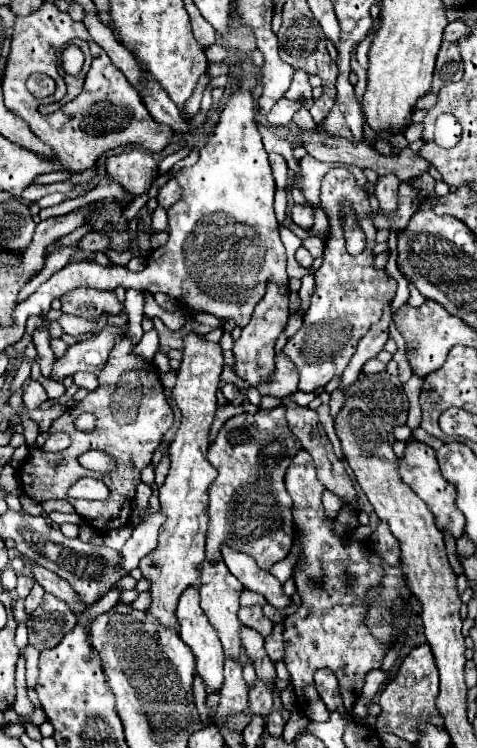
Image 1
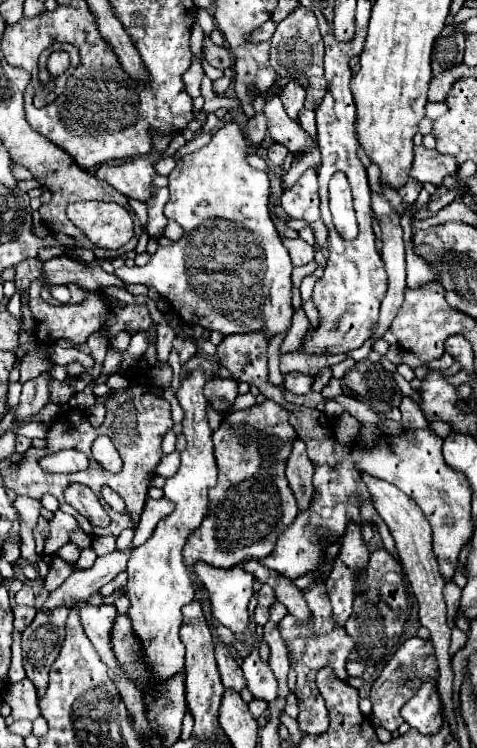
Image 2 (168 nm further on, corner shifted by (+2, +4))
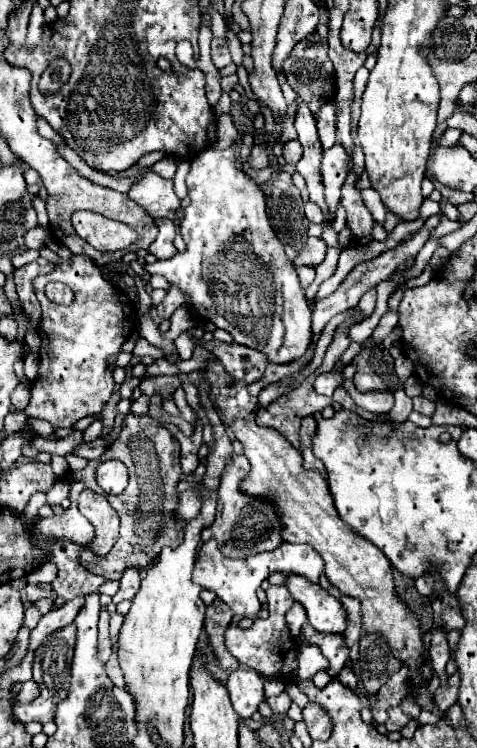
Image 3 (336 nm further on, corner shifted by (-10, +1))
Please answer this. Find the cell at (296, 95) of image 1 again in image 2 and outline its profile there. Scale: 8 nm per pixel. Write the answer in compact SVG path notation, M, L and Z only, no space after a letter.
M290 80L280 94L280 100L284 104L286 114L296 122L298 122L298 112L304 106L304 98L306 98L306 90L302 88L302 84L298 80Z

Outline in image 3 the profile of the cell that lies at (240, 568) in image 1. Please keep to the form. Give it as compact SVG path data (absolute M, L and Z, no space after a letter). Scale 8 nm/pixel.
M294 573L286 577L286 587L292 599L306 609L308 621L316 631L344 633L346 611L336 597L332 597L320 585L308 583L308 579Z

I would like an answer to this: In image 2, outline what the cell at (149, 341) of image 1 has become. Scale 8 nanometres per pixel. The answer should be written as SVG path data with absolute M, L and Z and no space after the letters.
M108 348L108 354L106 354L104 366L102 366L102 374L108 374L108 372L118 372L120 362L122 362L122 352L116 352L116 350Z

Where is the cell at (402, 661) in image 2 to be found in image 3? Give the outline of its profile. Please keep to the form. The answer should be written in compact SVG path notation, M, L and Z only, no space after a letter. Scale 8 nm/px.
M392 707L392 709L388 709L388 721L384 727L388 731L400 731L408 721L410 721L410 717L402 711L402 707Z

